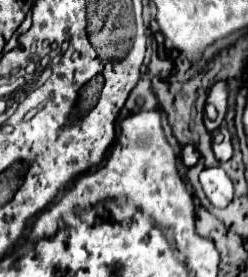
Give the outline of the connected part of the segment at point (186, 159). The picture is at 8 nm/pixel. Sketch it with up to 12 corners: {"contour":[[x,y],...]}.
{"contour":[[194,146],[182,148],[182,162],[192,168],[200,154]]}

